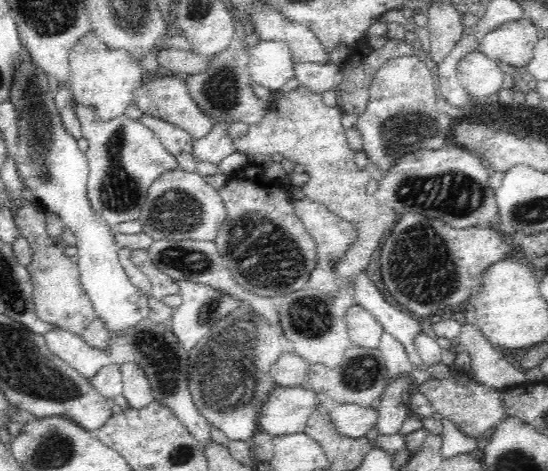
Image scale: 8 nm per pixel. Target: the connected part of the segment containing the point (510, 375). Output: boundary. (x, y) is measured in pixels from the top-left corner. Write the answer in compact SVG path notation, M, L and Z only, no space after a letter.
M463 320L463 332L457 340L457 350L469 352L471 370L475 382L495 388L495 390L511 390L519 384L525 384L527 370L513 366L503 358L503 354L485 338L479 326L473 326Z

